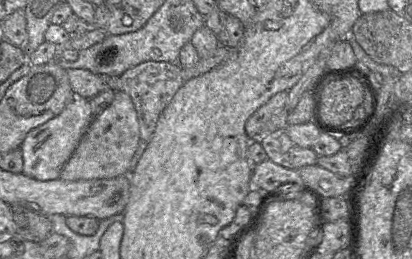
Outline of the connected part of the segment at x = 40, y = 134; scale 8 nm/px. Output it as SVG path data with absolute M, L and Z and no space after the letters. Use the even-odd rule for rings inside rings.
M75 96L58 115L30 130L20 146L22 173L40 181L59 178L62 168L74 153L93 118L90 100Z

